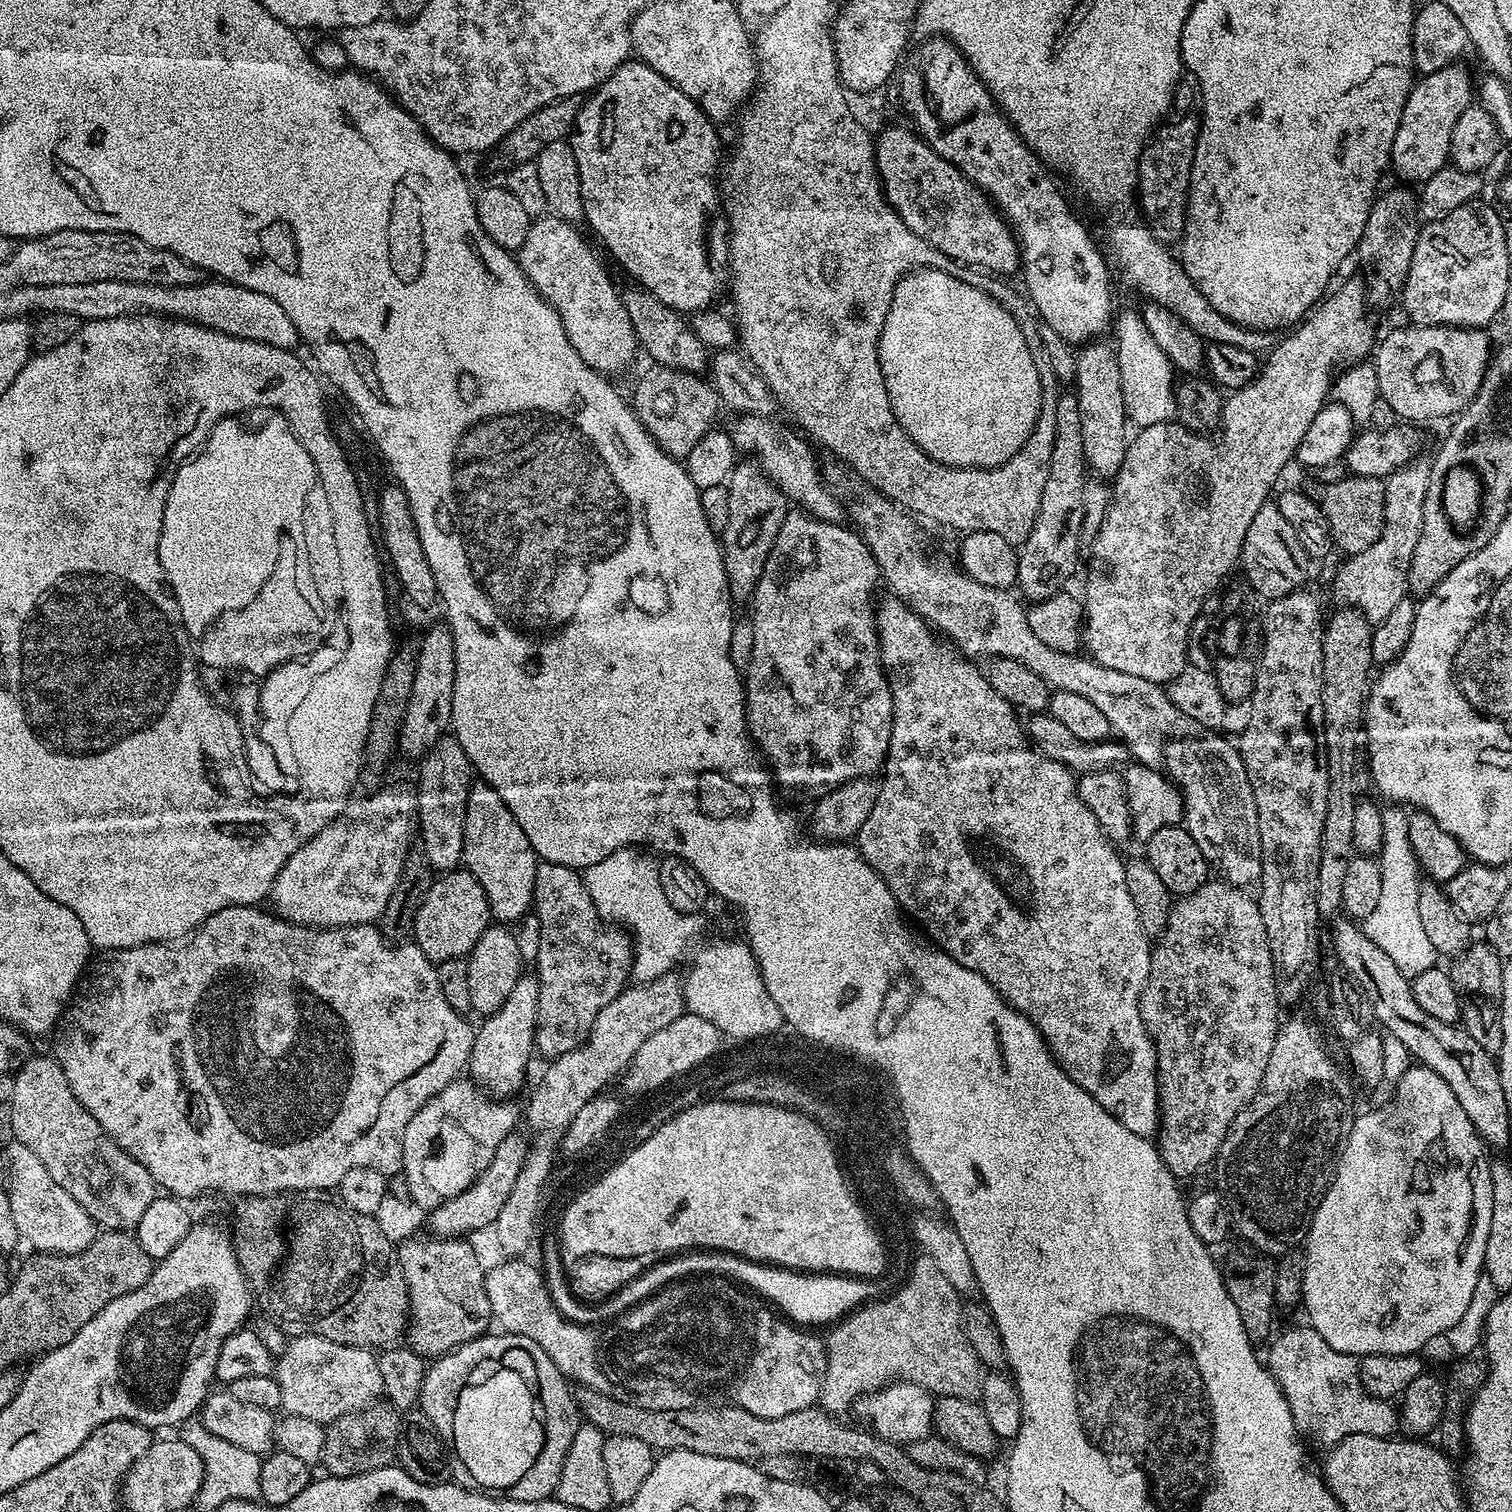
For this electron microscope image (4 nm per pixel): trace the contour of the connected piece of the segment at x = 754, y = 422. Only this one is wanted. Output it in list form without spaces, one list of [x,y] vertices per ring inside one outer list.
[[[744,414],[733,420],[736,420],[732,428],[730,427],[733,447],[741,453],[749,452],[752,455],[749,457],[759,465],[769,480],[776,484],[782,495],[810,516],[833,522],[841,519],[841,501],[837,497],[837,501],[832,497],[833,489],[822,475],[821,465],[819,463],[816,465],[816,456],[812,453],[813,445],[803,435],[795,436],[790,429],[775,424],[777,422],[775,419],[766,416]]]

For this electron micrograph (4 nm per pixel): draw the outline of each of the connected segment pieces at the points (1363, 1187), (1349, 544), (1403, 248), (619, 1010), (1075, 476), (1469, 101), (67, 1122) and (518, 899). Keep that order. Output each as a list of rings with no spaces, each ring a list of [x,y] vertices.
[[[1411,1066],[1400,1076],[1396,1084],[1396,1093],[1392,1096],[1392,1104],[1384,1104],[1365,1116],[1357,1115],[1352,1122],[1352,1129],[1344,1149],[1340,1151],[1340,1159],[1336,1161],[1336,1173],[1332,1175],[1326,1194],[1320,1199],[1316,1213],[1312,1219],[1312,1228],[1308,1231],[1308,1239],[1302,1245],[1304,1257],[1304,1295],[1302,1308],[1308,1311],[1307,1323],[1334,1350],[1347,1356],[1410,1356],[1419,1353],[1419,1348],[1427,1346],[1431,1340],[1440,1340],[1470,1305],[1474,1286],[1484,1271],[1486,1258],[1486,1242],[1490,1235],[1493,1199],[1491,1198],[1491,1166],[1486,1145],[1474,1130],[1470,1118],[1458,1106],[1458,1098],[1454,1098],[1454,1090],[1434,1074],[1434,1070],[1423,1066]]]
[[[1345,475],[1345,480],[1328,484],[1318,495],[1322,514],[1326,514],[1333,545],[1344,551],[1345,557],[1362,554],[1380,540],[1384,525],[1384,480],[1379,476]]]
[[[1411,187],[1392,188],[1381,191],[1372,204],[1370,214],[1366,218],[1366,230],[1362,230],[1362,238],[1358,242],[1354,256],[1364,263],[1364,268],[1368,271],[1366,275],[1366,296],[1372,303],[1384,304],[1392,295],[1399,293],[1408,280],[1410,270],[1410,258],[1414,258],[1414,246],[1422,227],[1418,219],[1418,196]]]
[[[660,977],[651,984],[633,983],[610,1002],[598,1014],[592,1024],[592,1033],[583,1044],[574,1050],[555,1057],[552,1064],[544,1072],[540,1085],[532,1092],[526,1108],[526,1124],[532,1127],[536,1137],[531,1137],[526,1162],[522,1166],[522,1174],[514,1181],[514,1190],[510,1190],[510,1198],[506,1198],[506,1206],[502,1206],[502,1214],[482,1230],[469,1233],[468,1241],[478,1262],[483,1268],[504,1265],[506,1261],[523,1257],[528,1249],[528,1236],[535,1223],[537,1201],[540,1200],[540,1185],[548,1173],[551,1164],[551,1153],[556,1136],[564,1132],[574,1120],[578,1110],[586,1106],[595,1096],[601,1095],[612,1079],[625,1071],[633,1057],[638,1054],[642,1042],[658,1030],[663,1030],[674,1022],[674,1018],[685,1015],[684,989],[679,979]]]
[[[1068,390],[1055,397],[1054,428],[1054,451],[1050,454],[1050,470],[1046,474],[1046,486],[1042,489],[1042,502],[1034,518],[1034,526],[1024,543],[1019,545],[1016,558],[1016,584],[1020,588],[1019,595],[1028,602],[1045,600],[1061,591],[1076,568],[1076,559],[1082,556],[1080,535],[1086,465],[1082,450],[1082,421],[1075,391]]]
[[[1459,63],[1446,66],[1429,76],[1420,76],[1413,83],[1410,94],[1406,98],[1406,106],[1402,106],[1402,118],[1398,122],[1398,134],[1394,134],[1394,146],[1392,147],[1392,159],[1390,161],[1391,171],[1401,176],[1401,181],[1412,186],[1423,185],[1438,170],[1446,167],[1450,160],[1450,138],[1454,138],[1454,126],[1458,118],[1467,108],[1474,104],[1474,80],[1466,69],[1460,68]]]
[[[33,1055],[24,1061],[14,1073],[16,1081],[12,1084],[12,1104],[10,1111],[13,1120],[13,1134],[15,1139],[26,1150],[31,1150],[35,1156],[42,1161],[42,1166],[46,1166],[46,1171],[78,1206],[90,1214],[90,1218],[96,1221],[97,1225],[104,1230],[115,1230],[117,1232],[128,1232],[138,1226],[138,1221],[142,1219],[142,1214],[154,1202],[158,1195],[158,1185],[155,1178],[126,1150],[122,1150],[98,1126],[94,1114],[74,1098],[74,1090],[70,1090],[70,1082],[66,1082],[66,1074],[62,1074],[62,1066],[51,1055]]]
[[[483,782],[473,783],[466,802],[463,867],[482,886],[488,899],[489,913],[497,921],[520,920],[533,907],[534,874],[538,857],[530,838],[526,838],[518,818],[510,814],[510,806],[498,798],[498,790]]]

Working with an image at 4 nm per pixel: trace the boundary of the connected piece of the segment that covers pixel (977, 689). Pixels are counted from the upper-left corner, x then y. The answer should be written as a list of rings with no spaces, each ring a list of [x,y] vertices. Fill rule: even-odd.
[[[892,594],[888,598],[889,600],[884,600],[881,604],[879,601],[875,605],[874,611],[876,613],[876,634],[880,638],[880,665],[883,666],[888,677],[888,685],[890,686],[890,694],[892,695],[892,733],[890,734],[888,755],[884,757],[882,765],[882,777],[884,776],[884,780],[881,779],[879,781],[880,789],[878,790],[878,798],[874,802],[874,810],[870,810],[870,815],[866,817],[866,822],[862,822],[862,830],[858,830],[854,841],[855,847],[859,848],[860,856],[877,872],[882,878],[882,882],[886,882],[886,886],[894,894],[894,898],[901,909],[909,917],[912,915],[925,928],[923,931],[931,937],[936,947],[942,949],[946,954],[950,954],[950,958],[957,960],[962,966],[966,966],[978,974],[982,974],[982,978],[986,978],[986,982],[990,982],[990,986],[994,986],[996,993],[1011,1008],[1018,1010],[1040,1031],[1040,1037],[1048,1043],[1048,1049],[1051,1050],[1052,1056],[1060,1063],[1060,1069],[1075,1084],[1082,1086],[1082,1090],[1086,1090],[1086,1094],[1090,1094],[1094,1098],[1094,1102],[1098,1102],[1098,1106],[1102,1106],[1110,1115],[1118,1118],[1118,1122],[1122,1122],[1122,1126],[1126,1126],[1126,1130],[1130,1130],[1134,1134],[1145,1138],[1155,1137],[1160,1126],[1160,1099],[1158,1098],[1158,1090],[1156,1089],[1156,1051],[1152,1045],[1152,1039],[1148,1036],[1146,1026],[1142,1022],[1142,1014],[1140,1013],[1140,995],[1146,986],[1148,975],[1150,974],[1153,945],[1150,943],[1150,937],[1142,930],[1142,925],[1138,922],[1138,910],[1134,910],[1134,901],[1130,899],[1130,890],[1126,890],[1125,861],[1123,859],[1120,860],[1119,854],[1112,849],[1115,848],[1113,841],[1104,835],[1104,831],[1098,826],[1098,822],[1090,814],[1090,810],[1086,810],[1082,798],[1078,798],[1078,794],[1076,793],[1077,777],[1074,775],[1072,769],[1068,768],[1065,764],[1054,762],[1046,756],[1041,756],[1036,751],[1026,735],[1025,725],[1022,723],[1022,720],[1016,717],[1018,715],[1017,709],[1002,694],[998,694],[998,690],[994,690],[994,686],[988,684],[987,675],[981,669],[979,672],[972,665],[975,663],[971,659],[965,658],[959,651],[953,650],[947,643],[936,644],[933,629],[929,628],[928,623],[920,615],[916,612],[911,612],[900,601],[899,597]]]

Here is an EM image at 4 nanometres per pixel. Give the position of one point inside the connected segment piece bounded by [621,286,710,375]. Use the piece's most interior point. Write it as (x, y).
(665, 335)

